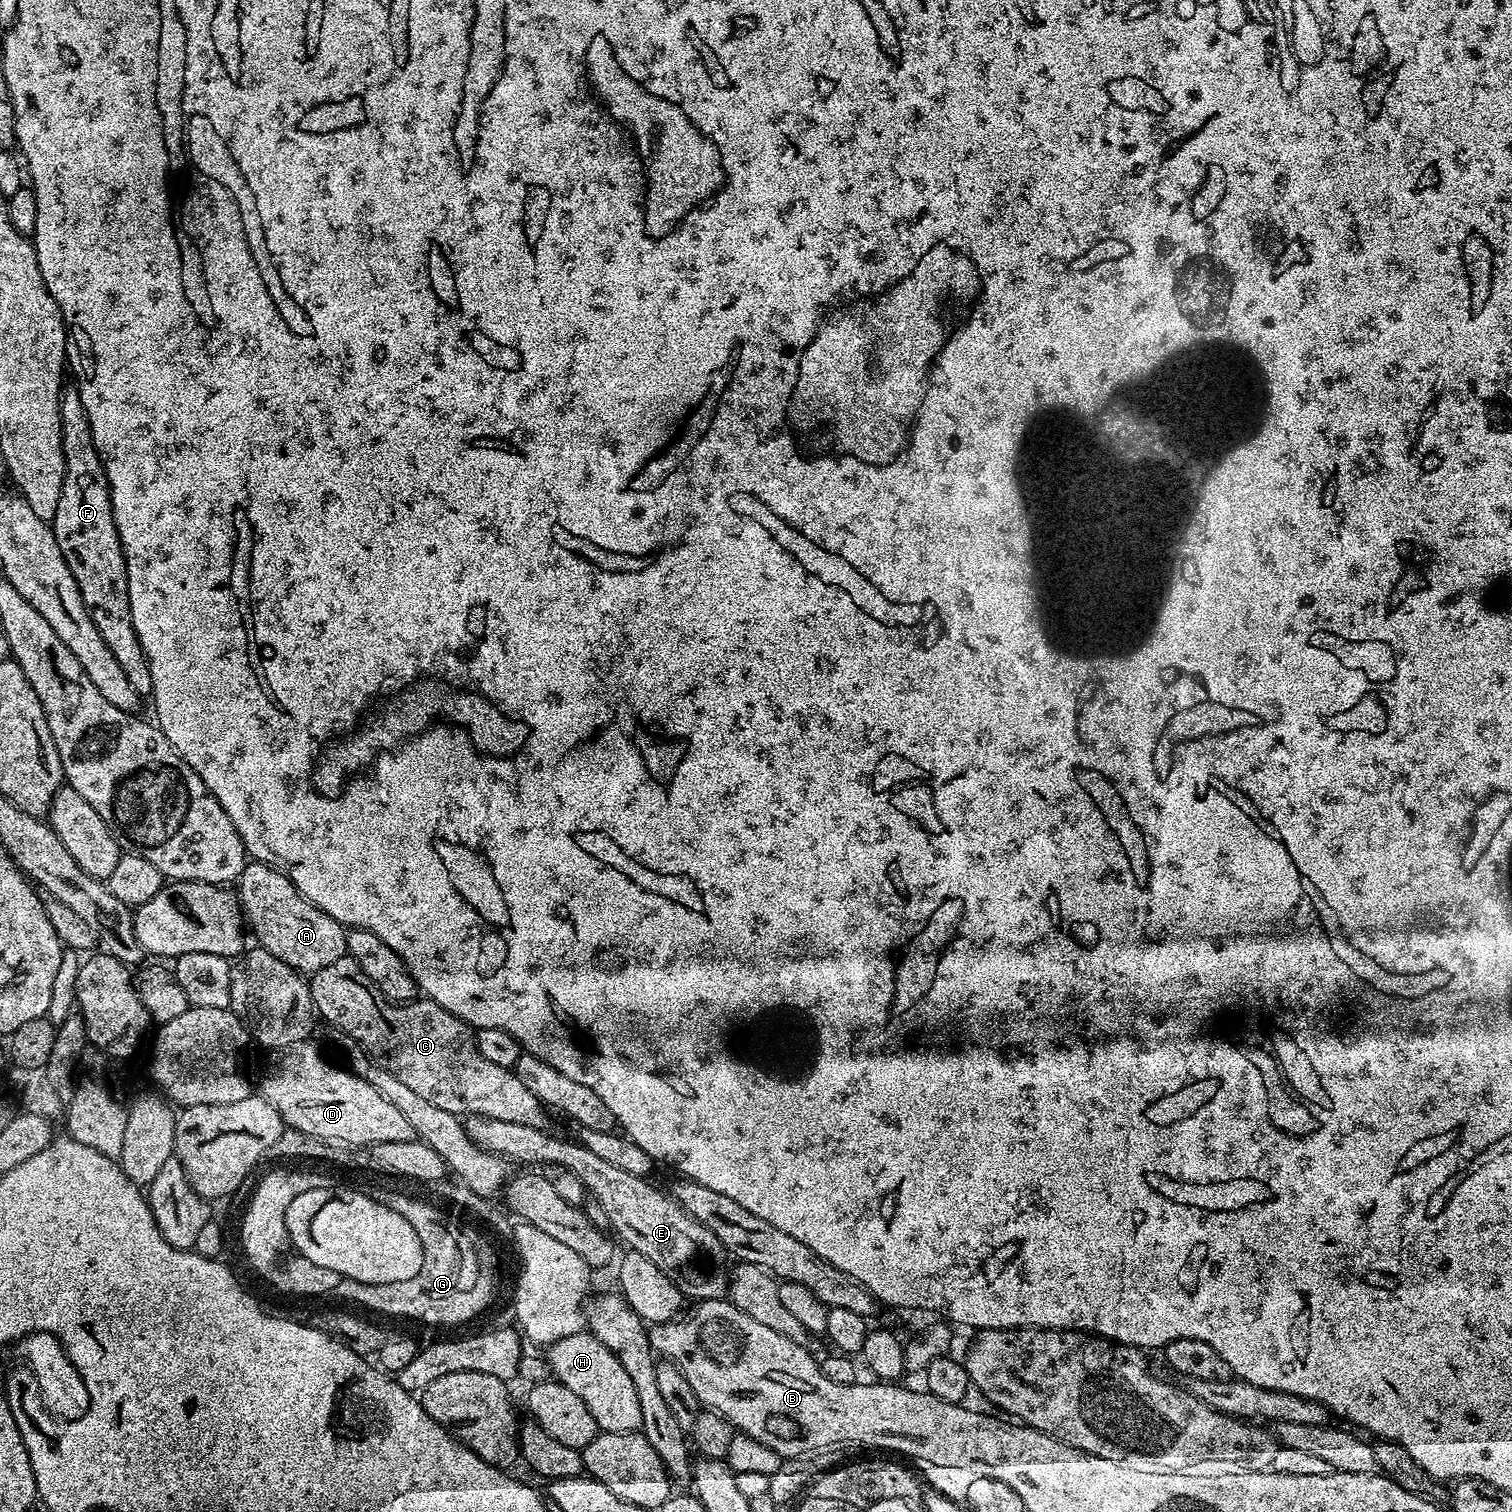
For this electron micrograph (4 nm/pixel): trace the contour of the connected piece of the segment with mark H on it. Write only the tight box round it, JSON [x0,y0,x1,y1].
[546,1330,642,1432]

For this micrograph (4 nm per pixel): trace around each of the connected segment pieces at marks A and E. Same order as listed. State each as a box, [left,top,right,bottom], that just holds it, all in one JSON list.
[[238,862,347,974],[464,1116,730,1301]]

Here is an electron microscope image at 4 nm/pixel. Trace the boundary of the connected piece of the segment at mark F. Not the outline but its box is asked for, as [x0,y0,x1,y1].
[50,387,152,698]

